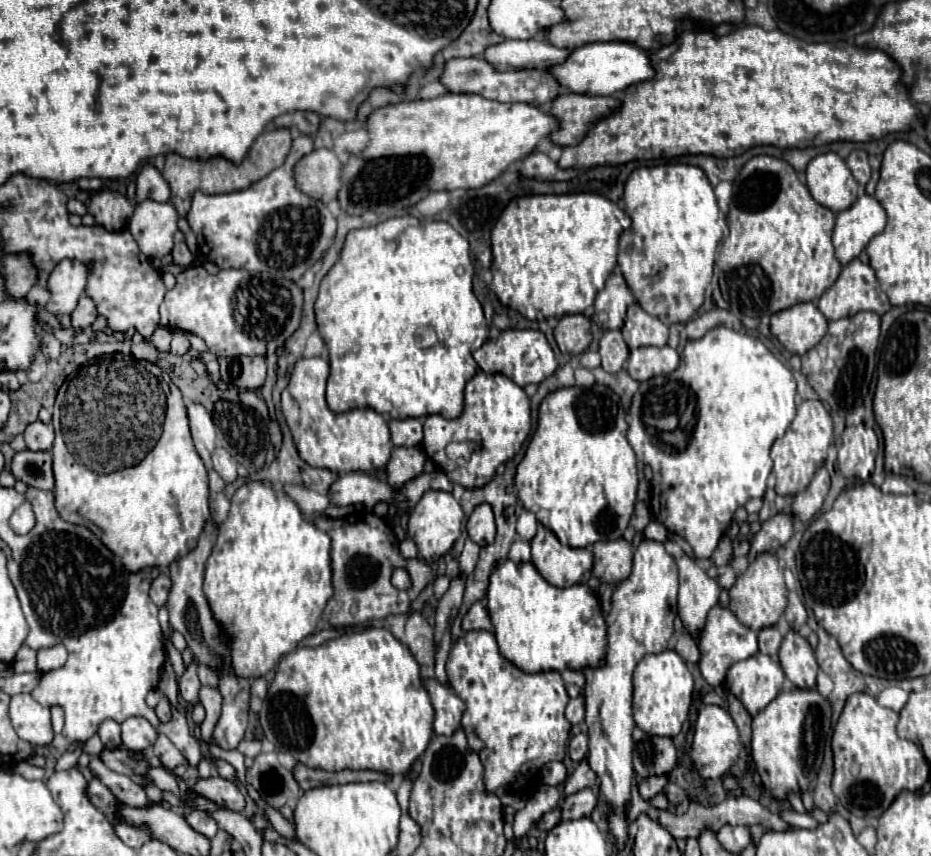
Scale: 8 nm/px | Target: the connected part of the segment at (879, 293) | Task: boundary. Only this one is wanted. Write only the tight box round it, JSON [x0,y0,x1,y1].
[818,258,890,320]

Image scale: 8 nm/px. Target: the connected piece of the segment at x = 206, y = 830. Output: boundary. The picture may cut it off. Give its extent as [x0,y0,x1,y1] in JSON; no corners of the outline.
[186,810,218,838]

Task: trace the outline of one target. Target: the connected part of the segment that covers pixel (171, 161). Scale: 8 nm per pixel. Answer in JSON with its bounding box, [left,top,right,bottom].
[162,128,292,216]

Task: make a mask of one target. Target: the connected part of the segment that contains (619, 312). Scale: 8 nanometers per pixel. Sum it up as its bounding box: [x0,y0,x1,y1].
[593,268,634,328]

